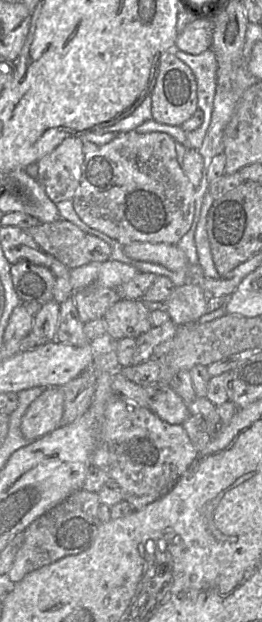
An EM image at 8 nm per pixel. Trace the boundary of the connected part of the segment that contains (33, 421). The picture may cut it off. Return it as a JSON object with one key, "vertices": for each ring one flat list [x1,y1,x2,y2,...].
{"vertices":[[59,387,45,388,27,408,21,421,21,432,31,442,62,425,64,395]]}

